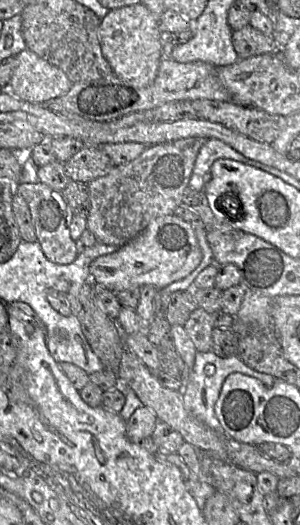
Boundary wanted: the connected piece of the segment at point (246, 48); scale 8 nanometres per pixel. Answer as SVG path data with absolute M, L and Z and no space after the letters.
M249 24L233 31L232 45L239 60L261 54L274 53L278 48L270 35L265 35Z

